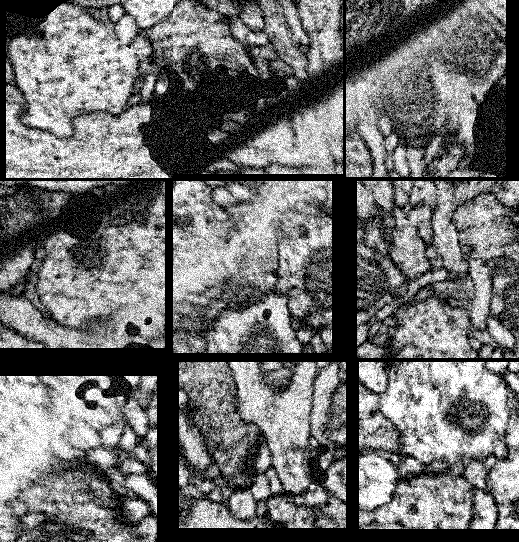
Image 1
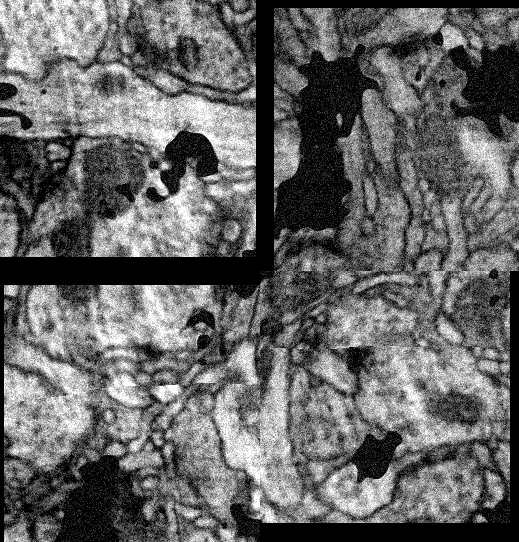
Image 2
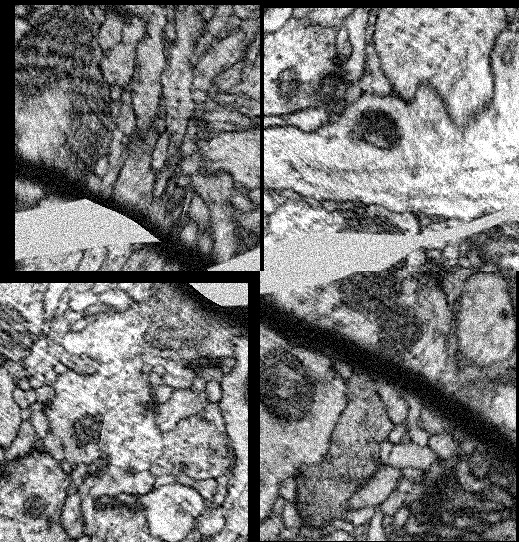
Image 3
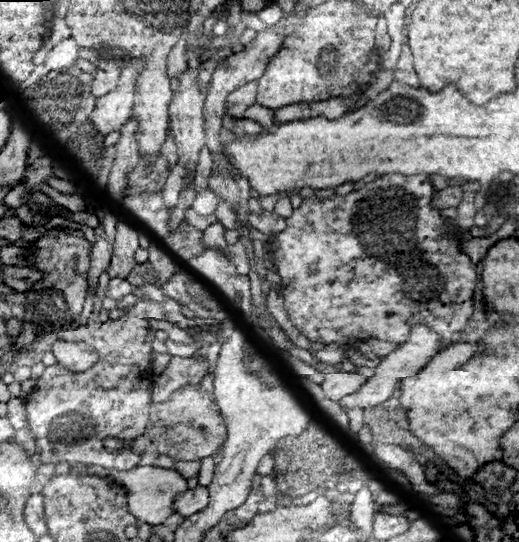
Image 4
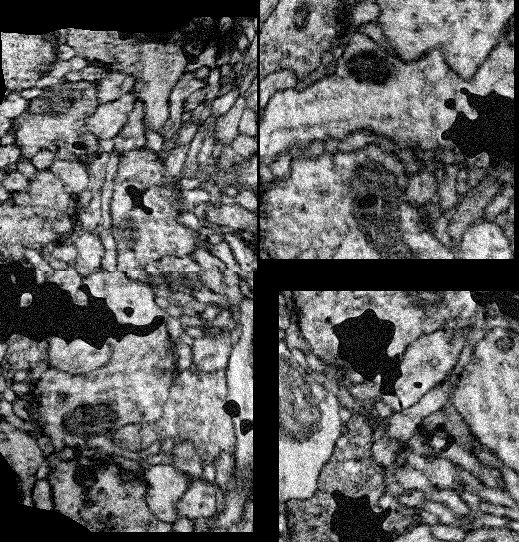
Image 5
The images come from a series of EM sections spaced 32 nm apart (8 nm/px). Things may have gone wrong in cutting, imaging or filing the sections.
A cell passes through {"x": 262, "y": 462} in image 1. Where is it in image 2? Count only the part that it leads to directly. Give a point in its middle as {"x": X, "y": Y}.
{"x": 256, "y": 503}

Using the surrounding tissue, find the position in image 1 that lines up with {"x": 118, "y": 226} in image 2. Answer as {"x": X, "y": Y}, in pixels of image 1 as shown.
{"x": 137, "y": 236}

